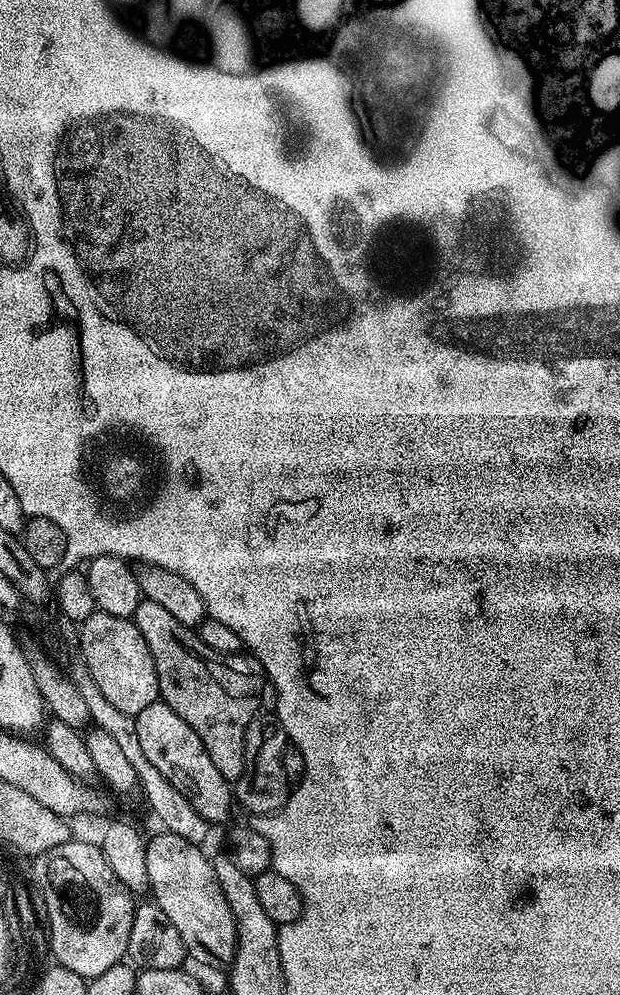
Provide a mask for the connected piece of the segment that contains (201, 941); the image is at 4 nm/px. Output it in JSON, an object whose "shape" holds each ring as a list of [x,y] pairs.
{"shape":[[[157,831],[157,836],[147,841],[146,874],[151,899],[170,918],[170,923],[182,934],[185,953],[192,956],[200,964],[208,968],[227,969],[236,953],[236,923],[230,914],[230,906],[226,906],[226,894],[222,894],[222,886],[218,886],[218,878],[214,874],[214,866],[210,856],[199,844],[191,844],[177,834]]]}

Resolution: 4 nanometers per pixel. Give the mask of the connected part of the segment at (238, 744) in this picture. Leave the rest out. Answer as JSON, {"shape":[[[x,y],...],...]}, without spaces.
{"shape":[[[141,599],[136,607],[134,617],[138,630],[142,630],[142,638],[146,638],[146,646],[150,646],[150,654],[154,658],[154,666],[158,674],[158,686],[160,687],[160,699],[198,738],[202,738],[202,746],[206,746],[206,754],[210,754],[210,762],[218,766],[218,774],[230,782],[234,782],[242,774],[244,765],[244,739],[246,738],[246,726],[261,711],[260,695],[266,692],[266,680],[259,671],[243,672],[238,665],[232,664],[231,659],[218,655],[210,646],[206,646],[199,635],[193,629],[182,626],[178,618],[174,618],[155,602]]]}

